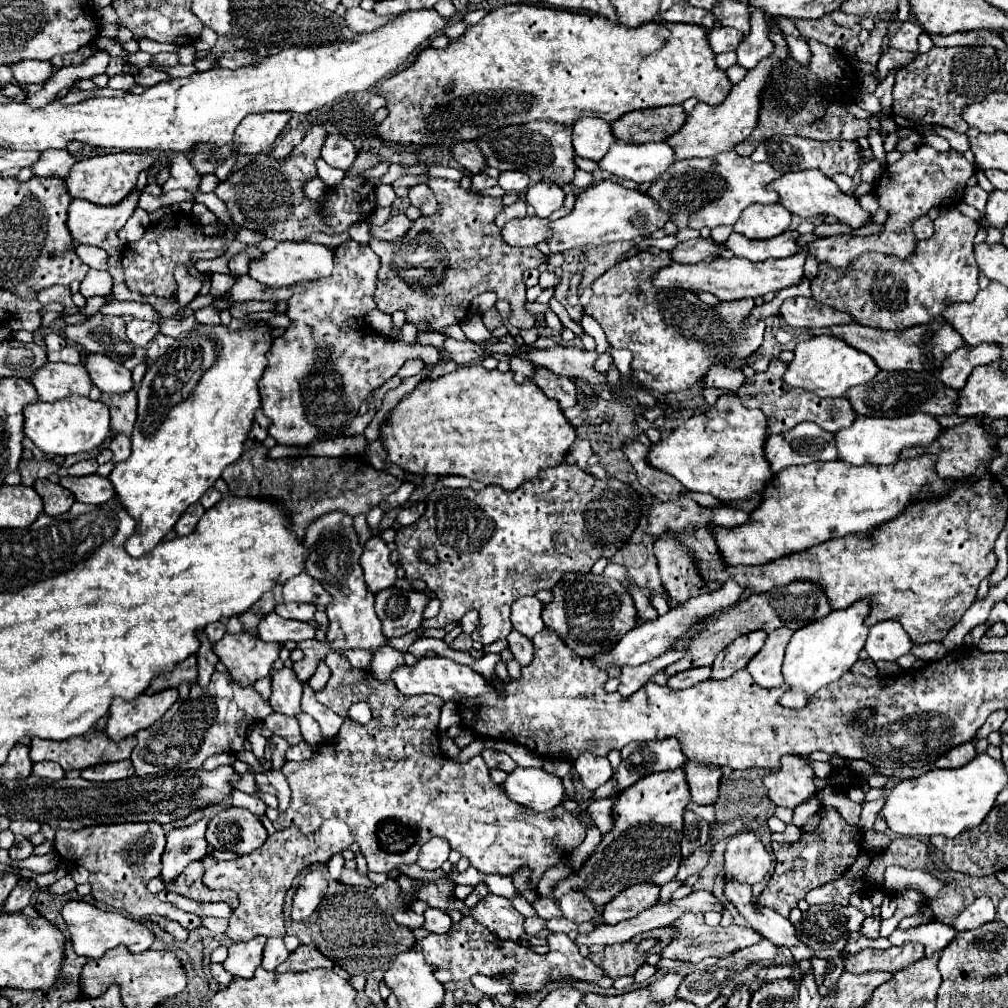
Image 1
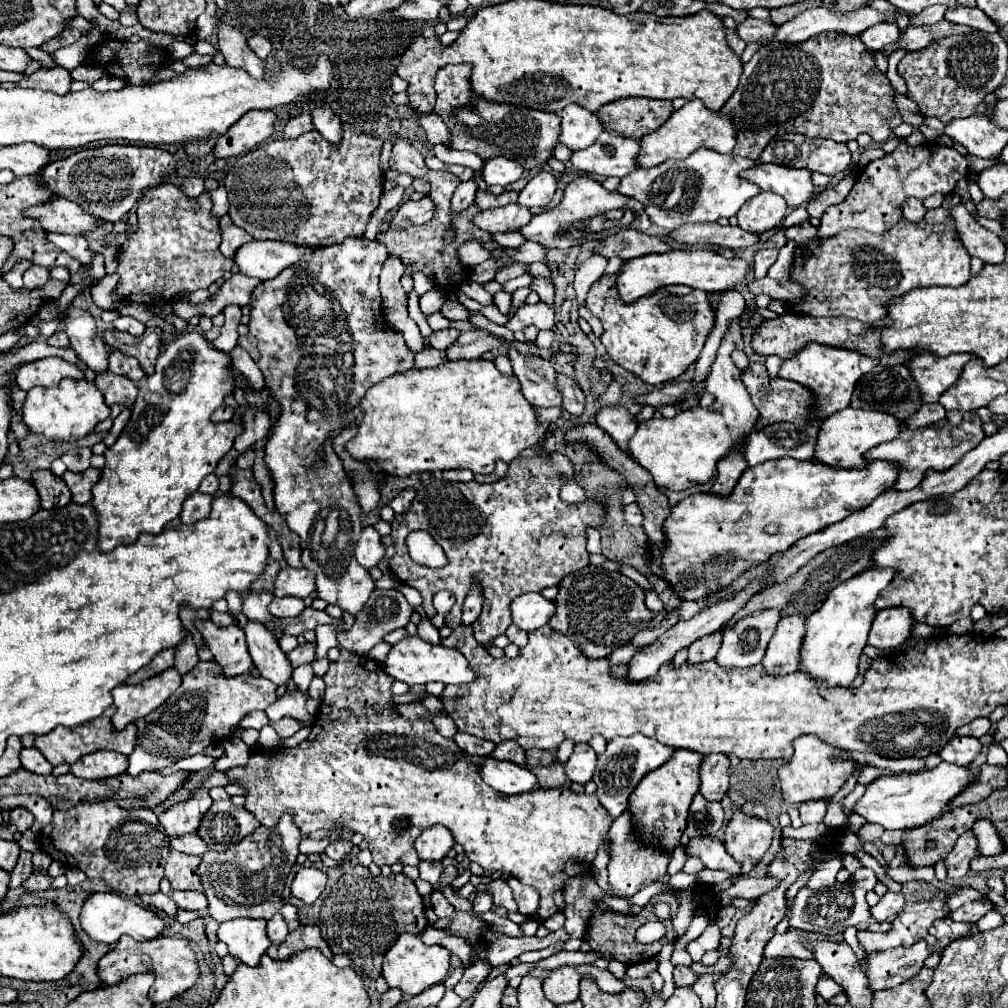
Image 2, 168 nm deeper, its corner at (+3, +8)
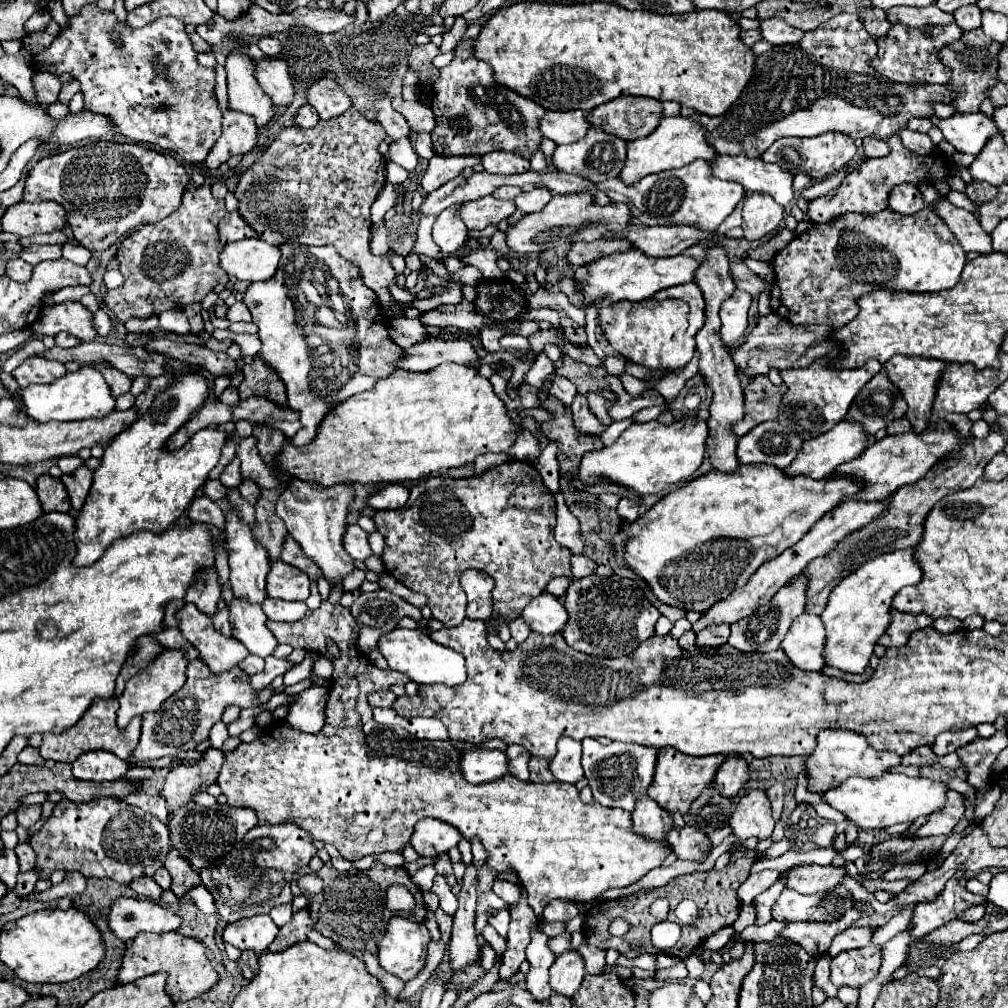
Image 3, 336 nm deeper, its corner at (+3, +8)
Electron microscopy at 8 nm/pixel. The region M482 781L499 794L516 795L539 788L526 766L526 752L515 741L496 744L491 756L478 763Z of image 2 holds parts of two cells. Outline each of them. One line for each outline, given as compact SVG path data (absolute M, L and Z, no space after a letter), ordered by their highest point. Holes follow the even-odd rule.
M503 741L500 744L496 744L494 752L491 753L491 757L526 766L526 752L515 741Z
M491 756L482 759L477 766L482 781L499 794L516 795L539 788L536 776L527 766L501 761Z

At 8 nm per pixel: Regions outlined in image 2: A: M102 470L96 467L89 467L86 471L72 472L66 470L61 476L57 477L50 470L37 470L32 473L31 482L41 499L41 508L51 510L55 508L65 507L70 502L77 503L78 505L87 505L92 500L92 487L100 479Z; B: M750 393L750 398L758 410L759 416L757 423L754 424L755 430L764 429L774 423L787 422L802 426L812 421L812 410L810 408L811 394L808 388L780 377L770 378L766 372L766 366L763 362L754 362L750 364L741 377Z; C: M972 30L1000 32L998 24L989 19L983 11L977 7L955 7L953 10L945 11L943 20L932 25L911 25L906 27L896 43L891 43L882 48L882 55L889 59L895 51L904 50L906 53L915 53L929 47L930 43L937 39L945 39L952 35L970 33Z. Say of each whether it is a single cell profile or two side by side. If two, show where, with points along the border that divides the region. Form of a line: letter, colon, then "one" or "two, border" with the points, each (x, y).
A: two, border (60, 478), (70, 492), (71, 501)
B: one
C: two, border (943, 20), (966, 24), (973, 29)

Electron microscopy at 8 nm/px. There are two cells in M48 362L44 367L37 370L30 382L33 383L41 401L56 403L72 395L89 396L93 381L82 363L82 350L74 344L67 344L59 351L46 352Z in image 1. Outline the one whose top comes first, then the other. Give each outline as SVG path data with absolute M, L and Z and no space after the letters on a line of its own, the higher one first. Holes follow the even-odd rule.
M67 344L59 351L46 352L48 362L82 363L82 350L74 344Z
M47 362L30 382L37 390L38 398L49 403L72 395L89 396L94 386L83 363Z

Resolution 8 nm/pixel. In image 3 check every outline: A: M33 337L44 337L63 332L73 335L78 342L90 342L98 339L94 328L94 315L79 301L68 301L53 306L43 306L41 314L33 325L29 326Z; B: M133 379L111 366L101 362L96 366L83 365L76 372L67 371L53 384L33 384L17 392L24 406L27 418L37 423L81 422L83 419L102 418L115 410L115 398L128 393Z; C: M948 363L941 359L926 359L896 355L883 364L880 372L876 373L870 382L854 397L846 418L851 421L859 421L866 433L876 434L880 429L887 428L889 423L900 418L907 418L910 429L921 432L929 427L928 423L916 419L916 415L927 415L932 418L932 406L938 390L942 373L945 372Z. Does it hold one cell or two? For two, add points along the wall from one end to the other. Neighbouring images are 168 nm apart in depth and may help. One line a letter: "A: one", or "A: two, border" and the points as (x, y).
A: one
B: two, border (95, 366), (103, 376), (110, 394), (114, 398)
C: two, border (883, 367), (887, 376), (898, 387), (906, 403), (905, 417)

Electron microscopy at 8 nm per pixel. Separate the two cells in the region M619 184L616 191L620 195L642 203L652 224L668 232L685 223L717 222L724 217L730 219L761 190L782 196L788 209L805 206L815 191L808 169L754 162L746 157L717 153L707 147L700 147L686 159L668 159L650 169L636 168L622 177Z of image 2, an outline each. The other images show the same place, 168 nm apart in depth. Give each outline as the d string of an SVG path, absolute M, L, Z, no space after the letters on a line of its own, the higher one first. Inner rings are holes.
M700 147L686 159L668 159L650 169L636 168L620 179L616 191L642 203L652 224L670 232L685 223L717 222L724 217L730 219L736 216L749 199L761 193L756 184L749 183L740 175L741 171L756 164L746 157Z
M757 162L754 167L741 171L740 175L749 183L756 184L760 190L782 196L788 209L805 206L815 191L808 169Z

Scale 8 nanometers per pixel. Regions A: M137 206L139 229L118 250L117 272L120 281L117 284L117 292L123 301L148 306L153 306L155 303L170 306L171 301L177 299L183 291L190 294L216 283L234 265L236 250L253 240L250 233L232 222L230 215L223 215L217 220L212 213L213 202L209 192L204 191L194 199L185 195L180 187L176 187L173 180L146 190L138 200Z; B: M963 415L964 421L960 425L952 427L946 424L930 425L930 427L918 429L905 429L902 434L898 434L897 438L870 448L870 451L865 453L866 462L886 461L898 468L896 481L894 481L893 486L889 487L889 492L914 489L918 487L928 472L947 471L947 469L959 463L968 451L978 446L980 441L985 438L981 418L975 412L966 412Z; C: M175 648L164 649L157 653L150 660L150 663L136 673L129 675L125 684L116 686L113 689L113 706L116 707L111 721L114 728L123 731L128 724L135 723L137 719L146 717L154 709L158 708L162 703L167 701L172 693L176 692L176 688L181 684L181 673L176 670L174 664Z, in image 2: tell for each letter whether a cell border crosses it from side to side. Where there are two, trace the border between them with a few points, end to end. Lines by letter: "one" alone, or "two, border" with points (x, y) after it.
A: two, border (219, 220), (220, 242), (218, 248), (224, 255), (232, 258)
B: one
C: two, border (173, 666), (143, 681), (125, 684)

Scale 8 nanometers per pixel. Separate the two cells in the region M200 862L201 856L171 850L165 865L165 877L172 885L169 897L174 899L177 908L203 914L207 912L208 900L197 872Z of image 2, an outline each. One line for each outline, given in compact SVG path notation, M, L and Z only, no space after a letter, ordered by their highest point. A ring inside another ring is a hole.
M171 850L165 865L165 877L169 879L172 890L203 892L197 872L200 862L201 856Z
M172 890L169 897L173 898L177 908L182 910L196 911L201 914L207 912L208 900L204 892Z

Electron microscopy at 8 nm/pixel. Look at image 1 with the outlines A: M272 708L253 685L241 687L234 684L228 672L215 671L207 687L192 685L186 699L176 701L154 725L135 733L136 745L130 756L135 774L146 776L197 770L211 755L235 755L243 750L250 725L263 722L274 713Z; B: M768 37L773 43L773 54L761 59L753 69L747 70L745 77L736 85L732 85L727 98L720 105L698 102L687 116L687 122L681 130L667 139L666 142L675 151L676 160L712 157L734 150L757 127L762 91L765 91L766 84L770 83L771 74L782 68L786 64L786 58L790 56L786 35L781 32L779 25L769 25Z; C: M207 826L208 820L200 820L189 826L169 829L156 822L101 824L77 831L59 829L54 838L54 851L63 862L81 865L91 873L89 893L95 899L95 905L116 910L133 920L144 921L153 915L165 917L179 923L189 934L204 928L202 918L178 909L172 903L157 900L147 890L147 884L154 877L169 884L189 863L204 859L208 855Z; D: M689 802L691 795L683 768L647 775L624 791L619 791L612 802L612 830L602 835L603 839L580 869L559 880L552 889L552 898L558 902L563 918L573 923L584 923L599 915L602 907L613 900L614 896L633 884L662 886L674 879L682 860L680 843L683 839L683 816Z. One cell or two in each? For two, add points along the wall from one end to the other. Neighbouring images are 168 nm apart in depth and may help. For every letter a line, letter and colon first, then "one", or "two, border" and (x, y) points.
A: one
B: one
C: two, border (167, 829), (165, 832), (165, 846), (159, 862), (160, 876)
D: two, border (557, 901), (567, 892), (575, 890), (584, 894), (601, 908)

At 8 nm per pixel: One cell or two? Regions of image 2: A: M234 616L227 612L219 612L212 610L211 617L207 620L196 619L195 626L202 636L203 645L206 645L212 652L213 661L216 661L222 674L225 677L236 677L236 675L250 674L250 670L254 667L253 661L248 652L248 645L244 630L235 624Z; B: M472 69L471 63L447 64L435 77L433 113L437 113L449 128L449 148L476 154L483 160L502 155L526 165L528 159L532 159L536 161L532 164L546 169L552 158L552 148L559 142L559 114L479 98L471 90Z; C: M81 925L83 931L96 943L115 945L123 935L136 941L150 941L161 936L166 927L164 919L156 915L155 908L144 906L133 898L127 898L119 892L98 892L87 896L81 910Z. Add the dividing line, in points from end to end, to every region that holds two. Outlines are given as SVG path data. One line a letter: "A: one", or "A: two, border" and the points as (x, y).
A: two, border (208, 619), (218, 626), (234, 624)
B: one
C: one

